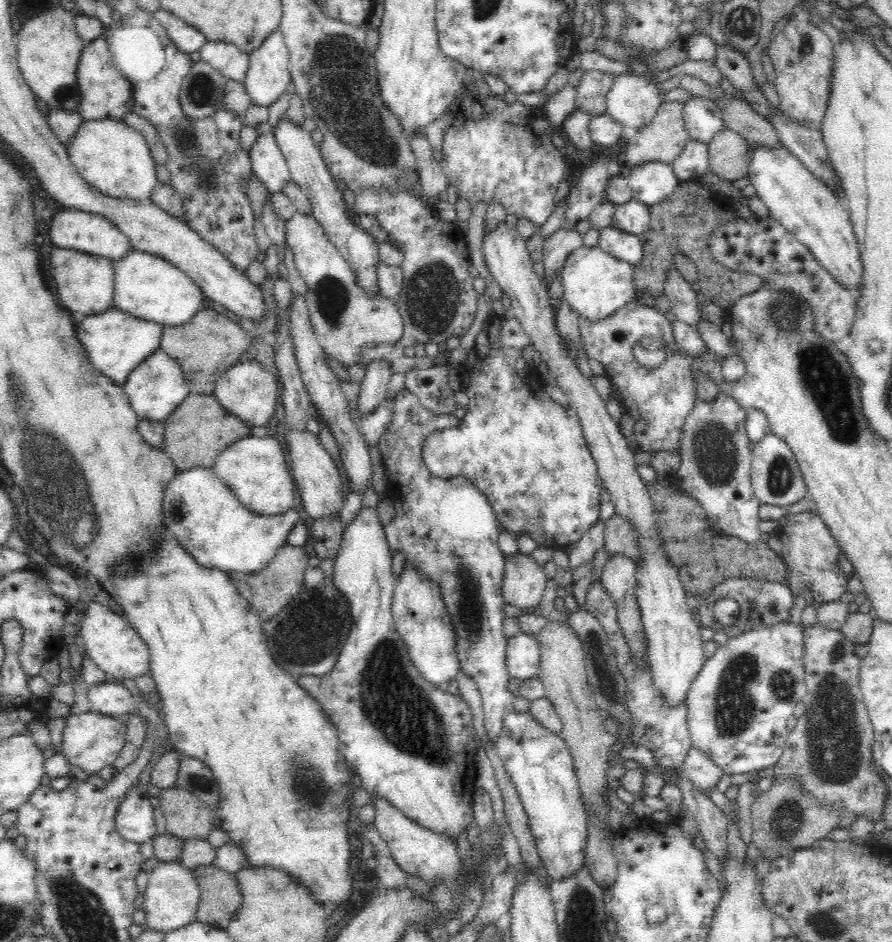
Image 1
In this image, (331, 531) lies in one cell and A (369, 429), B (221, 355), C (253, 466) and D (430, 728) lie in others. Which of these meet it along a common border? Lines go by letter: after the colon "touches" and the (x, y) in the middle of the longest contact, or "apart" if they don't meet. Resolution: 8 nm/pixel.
A: apart
B: apart
C: apart
D: touches (340, 545)

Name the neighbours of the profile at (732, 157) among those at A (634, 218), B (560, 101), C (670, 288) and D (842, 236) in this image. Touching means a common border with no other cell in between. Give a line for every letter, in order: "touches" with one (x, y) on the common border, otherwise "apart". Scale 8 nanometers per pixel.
A: apart
B: apart
C: apart
D: touches (748, 160)

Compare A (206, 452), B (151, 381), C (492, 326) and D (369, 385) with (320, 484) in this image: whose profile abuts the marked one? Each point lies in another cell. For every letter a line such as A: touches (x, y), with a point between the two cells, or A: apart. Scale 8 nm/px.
A: apart
B: apart
C: apart
D: apart

